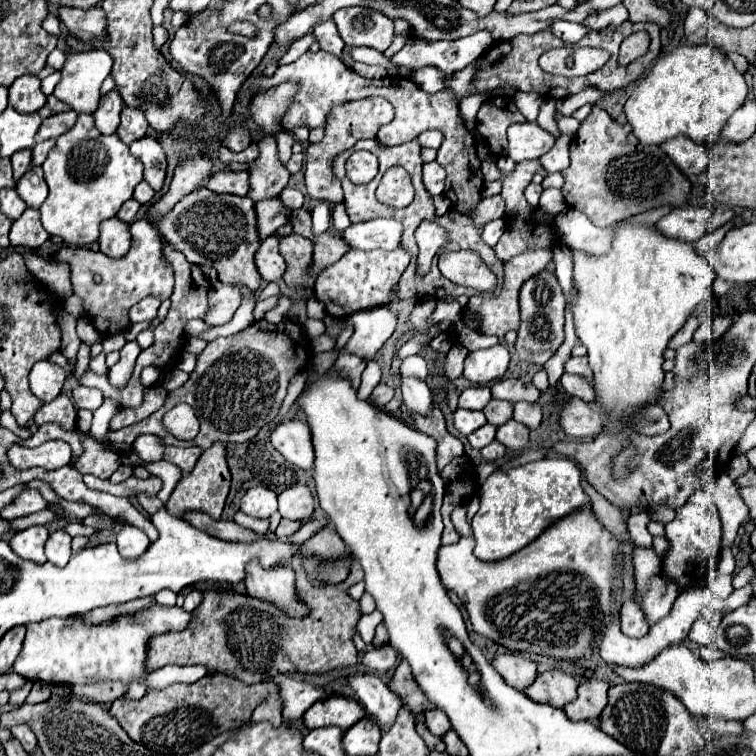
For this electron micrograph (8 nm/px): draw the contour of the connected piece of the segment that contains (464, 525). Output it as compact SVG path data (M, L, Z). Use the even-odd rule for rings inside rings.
M457 505L453 509L453 513L451 513L451 521L453 521L453 525L455 525L455 529L457 529L457 533L461 537L473 535L473 529L471 529L471 525L467 521L467 505Z

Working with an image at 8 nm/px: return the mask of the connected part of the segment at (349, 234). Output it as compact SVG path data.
M371 219L353 223L343 231L343 241L349 249L397 249L401 239L401 225L393 219Z

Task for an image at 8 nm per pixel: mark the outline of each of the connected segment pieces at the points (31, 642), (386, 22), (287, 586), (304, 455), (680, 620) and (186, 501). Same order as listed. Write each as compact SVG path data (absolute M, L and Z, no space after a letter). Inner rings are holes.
M157 601L133 615L119 615L99 625L85 623L77 617L53 617L49 621L27 625L25 643L13 669L29 681L43 681L49 685L95 685L121 681L123 685L143 683L147 691L155 691L165 689L175 681L195 683L207 675L207 667L168 665L157 671L147 669L147 645L151 637L169 631L183 631L189 619L191 613L183 607L167 607Z
M365 7L339 9L333 15L333 21L347 45L367 45L385 51L395 37L393 21L383 13Z
M249 561L245 567L245 589L249 595L277 605L291 617L303 617L307 607L297 601L293 583L295 571L291 565L275 565L273 569L265 569L259 561Z
M287 419L271 433L273 447L295 467L309 471L313 469L315 451L311 443L311 429L307 423Z
M703 587L703 589L689 589L689 591L683 591L677 601L675 601L675 607L669 615L650 627L648 634L639 639L632 639L631 637L625 637L621 631L619 631L619 621L613 619L607 627L605 627L605 635L603 639L599 641L599 655L613 667L639 667L639 665L647 665L649 661L653 661L653 657L657 657L657 653L661 653L661 649L669 647L669 645L675 645L675 643L681 643L687 633L689 633L689 627L691 623L699 617L701 609L707 607L709 603L721 611L723 607L729 607L729 609L737 609L739 605L745 605L749 599L747 599L747 587L745 589L739 589L735 591L731 597L719 601L715 599L715 593L711 591L711 587Z
M213 443L209 449L203 451L193 471L177 483L165 507L175 517L183 517L187 511L201 511L201 513L209 513L209 517L213 519L221 519L221 511L223 511L225 499L229 493L229 481L231 481L231 475L229 475L227 461L225 461L225 445Z

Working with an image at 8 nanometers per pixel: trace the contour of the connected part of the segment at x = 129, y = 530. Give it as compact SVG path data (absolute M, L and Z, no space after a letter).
M125 525L117 535L117 549L125 559L141 557L147 547L149 547L147 535L133 525Z

